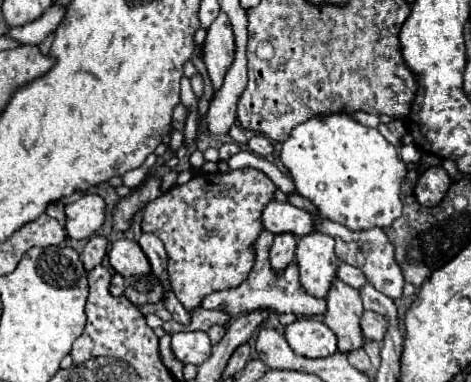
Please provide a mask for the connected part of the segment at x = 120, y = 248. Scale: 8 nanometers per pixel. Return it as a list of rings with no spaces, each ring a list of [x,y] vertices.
[[[117,240],[111,250],[109,250],[109,262],[111,266],[123,276],[145,276],[151,272],[149,268],[149,260],[145,256],[145,252],[141,250],[141,246],[135,240]]]

